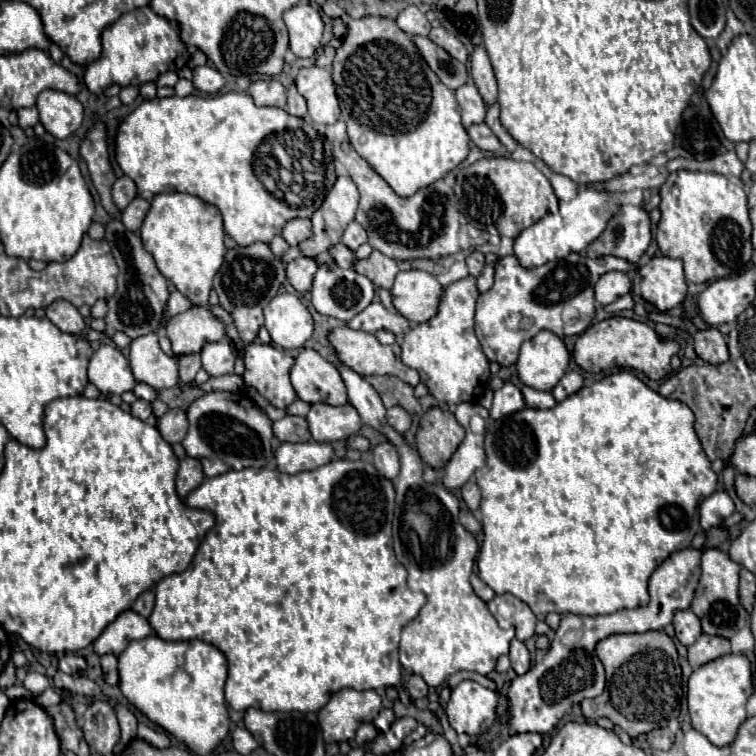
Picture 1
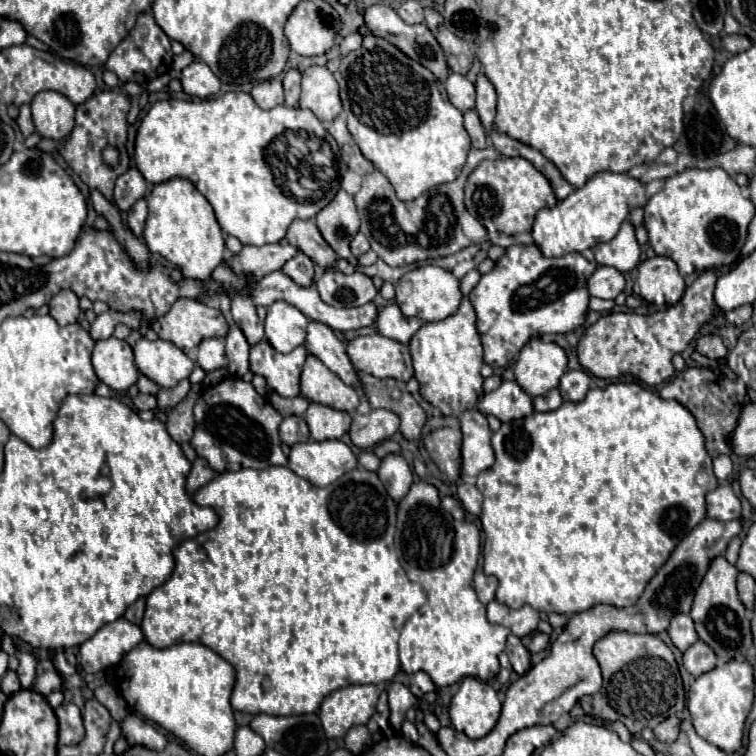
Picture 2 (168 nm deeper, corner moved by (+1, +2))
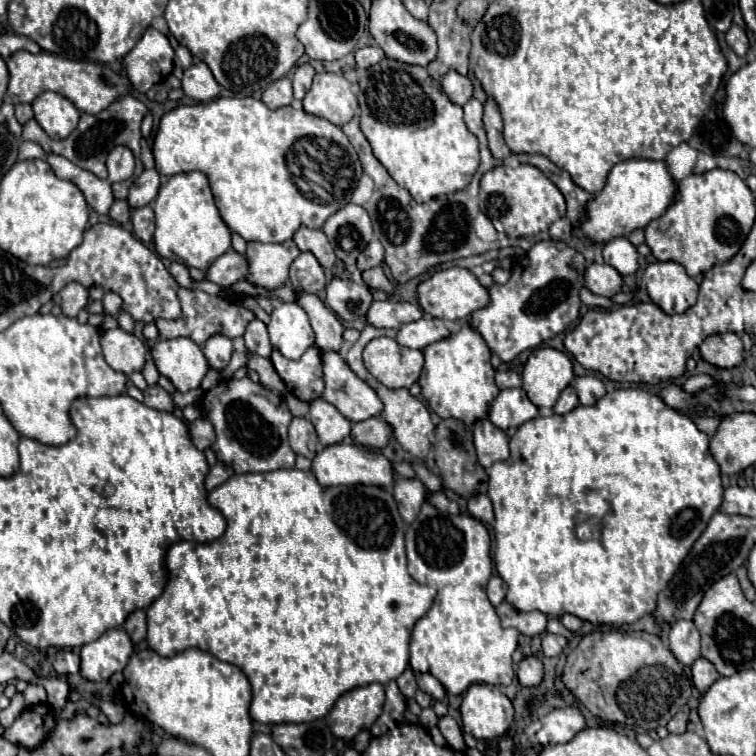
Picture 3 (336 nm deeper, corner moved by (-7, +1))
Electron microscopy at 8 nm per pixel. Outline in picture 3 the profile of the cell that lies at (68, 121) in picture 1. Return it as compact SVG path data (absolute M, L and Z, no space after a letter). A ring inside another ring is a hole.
M55 91L41 93L33 103L35 119L45 129L45 133L53 139L65 139L73 133L73 129L79 123L79 109L69 103L63 95L57 95Z

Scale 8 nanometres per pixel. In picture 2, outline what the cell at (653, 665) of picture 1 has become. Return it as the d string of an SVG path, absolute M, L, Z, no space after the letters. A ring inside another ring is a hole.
M611 630L595 642L593 656L601 666L603 686L597 694L579 700L587 714L609 722L619 720L633 734L639 734L643 728L655 728L671 714L685 708L685 690L675 656L659 636Z

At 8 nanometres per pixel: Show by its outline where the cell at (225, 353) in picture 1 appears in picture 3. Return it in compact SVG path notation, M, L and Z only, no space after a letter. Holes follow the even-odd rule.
M213 335L205 345L203 345L203 353L209 361L209 365L217 371L221 371L223 367L227 367L227 363L231 361L233 355L233 343L229 337L225 335Z

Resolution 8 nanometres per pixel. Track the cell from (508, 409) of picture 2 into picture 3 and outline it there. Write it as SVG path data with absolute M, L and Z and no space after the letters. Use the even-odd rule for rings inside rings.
M503 389L489 403L489 421L499 429L517 429L521 423L539 417L539 409L523 389Z

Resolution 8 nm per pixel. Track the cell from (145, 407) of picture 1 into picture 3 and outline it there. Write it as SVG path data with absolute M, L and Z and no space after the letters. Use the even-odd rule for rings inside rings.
M159 385L147 387L147 391L145 391L145 405L151 407L151 409L157 409L157 411L171 411L173 409L171 395Z

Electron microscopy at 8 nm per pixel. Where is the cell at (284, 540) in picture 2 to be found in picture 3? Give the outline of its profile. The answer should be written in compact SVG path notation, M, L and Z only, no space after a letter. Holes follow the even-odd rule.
M277 469L269 473L243 473L233 475L223 485L215 487L207 501L211 507L219 509L227 519L227 531L223 537L211 543L193 543L193 541L177 541L169 547L165 563L169 571L169 579L165 591L159 599L155 599L147 609L147 643L153 651L163 657L171 657L183 649L199 647L213 653L217 659L237 665L249 679L253 699L249 713L259 723L305 723L313 719L321 719L329 713L333 703L345 691L353 687L363 687L369 683L389 683L397 679L409 665L409 639L411 629L417 619L421 619L431 607L437 591L425 585L419 585L407 573L407 557L405 557L405 521L397 511L397 503L389 491L383 487L323 487L317 483L311 471L301 469ZM369 523L375 523L375 531L369 529Z

